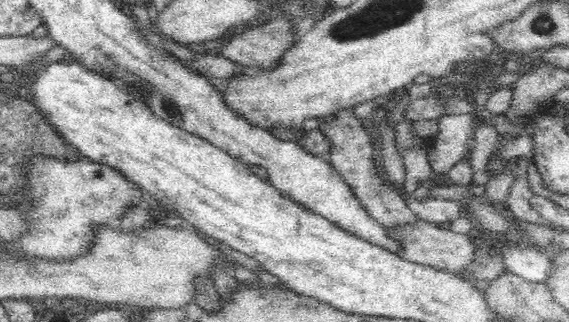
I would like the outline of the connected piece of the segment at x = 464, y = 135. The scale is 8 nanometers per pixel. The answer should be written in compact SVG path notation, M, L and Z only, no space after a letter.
M474 114L445 115L438 119L438 134L427 150L434 173L447 174L474 147Z

